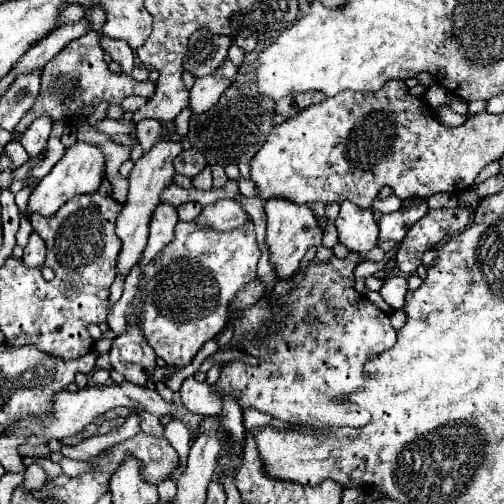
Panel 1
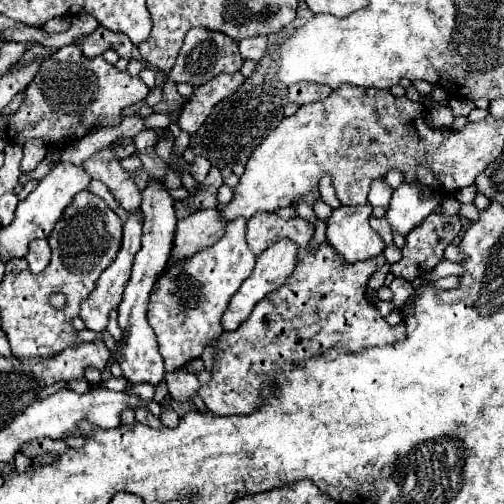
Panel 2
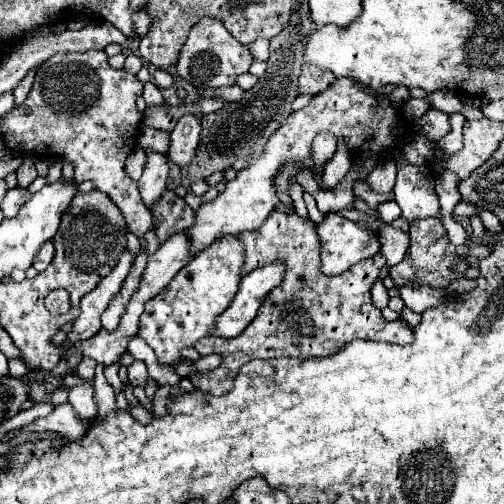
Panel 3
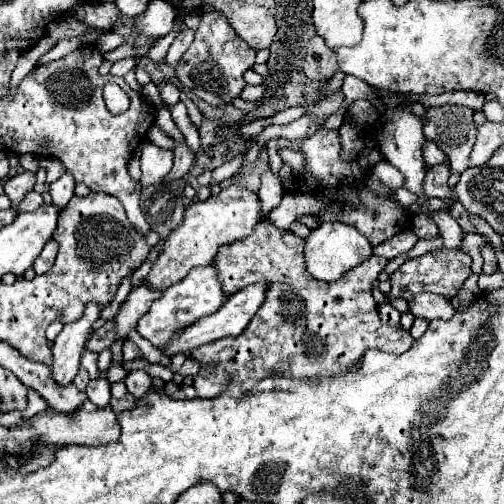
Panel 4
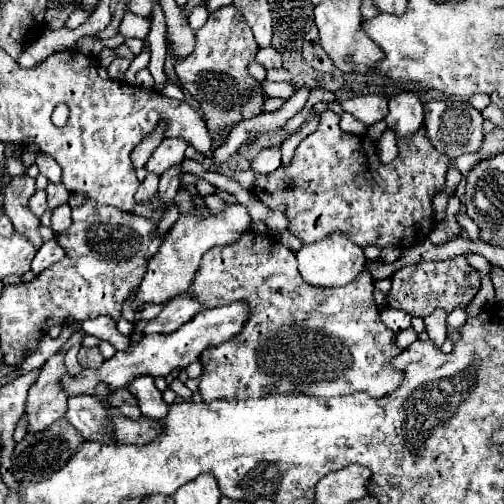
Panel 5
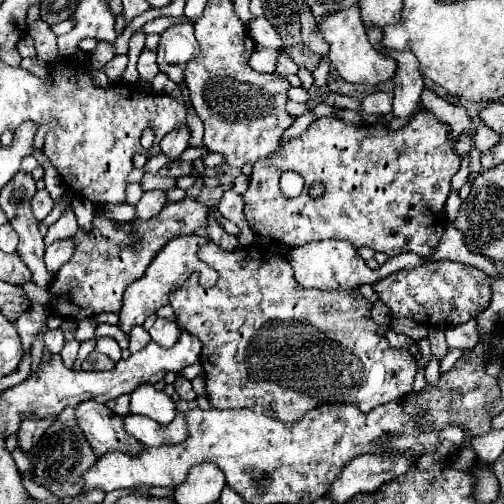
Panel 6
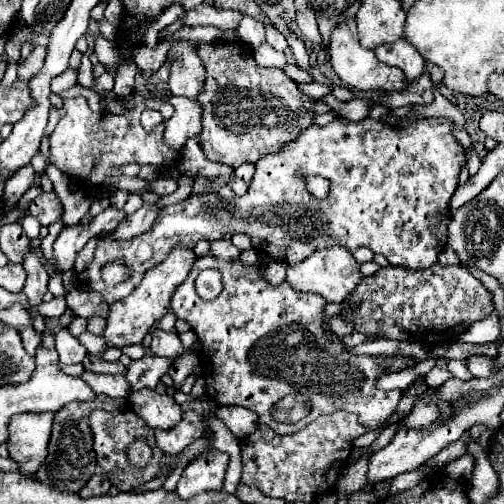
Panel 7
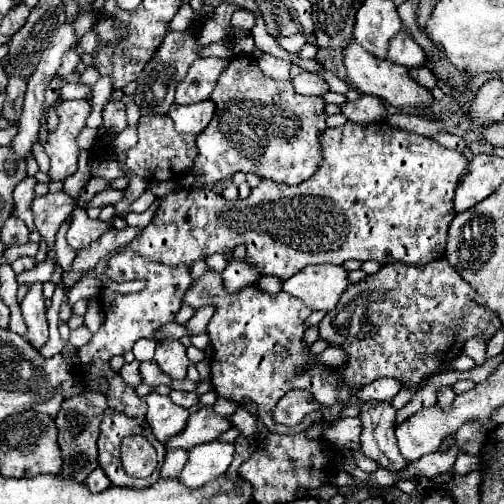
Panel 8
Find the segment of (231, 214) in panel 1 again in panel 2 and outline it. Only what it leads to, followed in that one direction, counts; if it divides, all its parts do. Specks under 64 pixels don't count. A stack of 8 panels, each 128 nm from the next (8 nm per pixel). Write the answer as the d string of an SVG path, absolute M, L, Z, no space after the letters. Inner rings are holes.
M200 210L184 220L178 220L172 258L168 260L168 264L172 264L172 260L194 256L196 252L212 246L224 234L226 224L228 222L220 220L220 214L216 210Z

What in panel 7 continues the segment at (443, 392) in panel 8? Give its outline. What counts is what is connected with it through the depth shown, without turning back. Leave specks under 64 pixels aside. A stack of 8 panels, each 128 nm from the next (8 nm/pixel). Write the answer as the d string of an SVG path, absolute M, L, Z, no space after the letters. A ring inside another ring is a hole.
M438 358L436 366L426 374L426 386L428 388L440 388L446 380L452 378L452 374L446 370L446 364L448 364L446 358Z

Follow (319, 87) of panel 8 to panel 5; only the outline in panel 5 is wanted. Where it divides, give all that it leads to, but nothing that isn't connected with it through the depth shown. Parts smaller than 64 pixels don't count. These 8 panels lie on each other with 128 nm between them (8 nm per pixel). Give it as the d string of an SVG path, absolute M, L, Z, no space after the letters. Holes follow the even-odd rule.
M274 48L258 50L256 60L258 60L264 68L282 68L282 56L280 56L280 52L276 52Z

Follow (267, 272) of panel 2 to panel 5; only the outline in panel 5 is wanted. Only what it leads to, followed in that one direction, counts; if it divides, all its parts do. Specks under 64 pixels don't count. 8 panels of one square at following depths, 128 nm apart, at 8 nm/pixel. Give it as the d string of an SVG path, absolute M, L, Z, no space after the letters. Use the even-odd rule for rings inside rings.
M246 302L204 310L196 318L192 318L188 324L184 324L178 332L172 332L166 336L164 334L144 336L140 342L130 344L126 352L116 352L116 356L106 360L98 370L82 370L78 376L70 376L66 372L60 378L60 384L64 384L64 392L68 392L68 396L74 396L74 394L96 394L98 382L104 382L108 386L108 390L114 392L114 390L126 388L136 376L152 376L152 378L162 376L162 378L166 378L174 368L186 368L194 360L198 360L198 356L202 354L204 348L222 344L228 338L236 336L240 332L240 328L244 326L246 318L248 318L248 304Z

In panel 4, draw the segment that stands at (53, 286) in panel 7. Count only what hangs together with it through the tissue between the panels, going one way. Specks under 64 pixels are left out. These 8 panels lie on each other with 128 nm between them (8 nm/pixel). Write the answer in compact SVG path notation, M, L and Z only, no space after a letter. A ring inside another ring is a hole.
M66 172L62 178L56 180L56 184L50 186L50 196L52 196L52 202L56 204L58 212L62 212L68 204L68 200L74 196L74 178Z

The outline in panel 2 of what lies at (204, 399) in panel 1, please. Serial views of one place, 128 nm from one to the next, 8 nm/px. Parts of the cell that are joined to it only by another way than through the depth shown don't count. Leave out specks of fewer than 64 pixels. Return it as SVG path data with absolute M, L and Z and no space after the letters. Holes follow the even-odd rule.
M186 366L176 370L176 372L166 372L166 378L164 378L166 386L168 386L168 394L172 400L178 400L178 402L186 402L192 398L194 392L198 392L200 388L200 382L196 378L194 372L190 372Z

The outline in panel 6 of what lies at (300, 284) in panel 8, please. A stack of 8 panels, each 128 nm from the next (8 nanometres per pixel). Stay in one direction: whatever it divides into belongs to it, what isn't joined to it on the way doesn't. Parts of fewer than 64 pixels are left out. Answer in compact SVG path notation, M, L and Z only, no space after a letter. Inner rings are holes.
M320 240L320 242L310 242L300 248L292 248L286 252L288 262L294 268L294 278L302 288L318 288L318 290L356 290L364 284L374 284L376 280L386 278L386 276L404 269L414 268L424 264L420 256L414 253L402 253L393 256L382 265L380 270L370 270L366 262L358 256L356 248L344 240Z

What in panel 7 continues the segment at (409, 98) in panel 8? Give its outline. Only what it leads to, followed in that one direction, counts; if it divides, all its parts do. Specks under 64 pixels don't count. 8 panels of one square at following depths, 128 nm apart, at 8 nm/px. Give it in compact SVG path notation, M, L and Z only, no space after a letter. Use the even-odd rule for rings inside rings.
M354 18L346 20L346 24L338 26L332 32L328 50L330 50L330 62L332 62L334 72L350 88L356 88L356 90L384 90L384 92L402 92L402 90L408 88L406 76L404 76L404 72L400 68L390 68L390 66L382 64L380 60L376 60L372 50L366 50L366 48L360 46Z

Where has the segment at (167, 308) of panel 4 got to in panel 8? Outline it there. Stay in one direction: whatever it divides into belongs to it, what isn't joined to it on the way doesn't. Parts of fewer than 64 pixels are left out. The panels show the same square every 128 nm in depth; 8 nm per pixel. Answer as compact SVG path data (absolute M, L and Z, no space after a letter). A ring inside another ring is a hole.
M178 340L158 342L154 362L174 380L184 380L190 360L186 358L186 348Z

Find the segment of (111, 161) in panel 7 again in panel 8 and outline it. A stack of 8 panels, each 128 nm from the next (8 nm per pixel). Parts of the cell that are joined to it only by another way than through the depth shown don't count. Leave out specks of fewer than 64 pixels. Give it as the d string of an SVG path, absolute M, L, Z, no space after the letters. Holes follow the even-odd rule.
M62 100L56 106L58 126L48 132L46 154L50 156L50 180L66 180L78 170L78 134L86 124L90 114L90 104L86 100ZM168 114L156 116L142 116L138 120L138 144L128 150L126 166L144 180L172 180L192 168L192 162L198 154L196 136L194 134L180 134L174 130L172 118Z

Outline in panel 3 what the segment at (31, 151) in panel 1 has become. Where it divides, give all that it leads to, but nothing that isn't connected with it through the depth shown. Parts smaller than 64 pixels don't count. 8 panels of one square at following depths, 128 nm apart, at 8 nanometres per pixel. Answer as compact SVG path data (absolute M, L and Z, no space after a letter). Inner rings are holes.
M24 158L22 166L16 170L18 176L18 188L28 188L34 180L36 180L36 168L34 168L34 160L32 158Z

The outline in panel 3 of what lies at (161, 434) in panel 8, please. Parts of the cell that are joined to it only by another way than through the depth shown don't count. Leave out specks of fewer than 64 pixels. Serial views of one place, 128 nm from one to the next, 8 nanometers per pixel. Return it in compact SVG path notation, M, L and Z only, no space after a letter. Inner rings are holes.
M134 360L128 366L128 382L130 386L146 386L148 380L148 372L146 372L146 364L140 360Z

